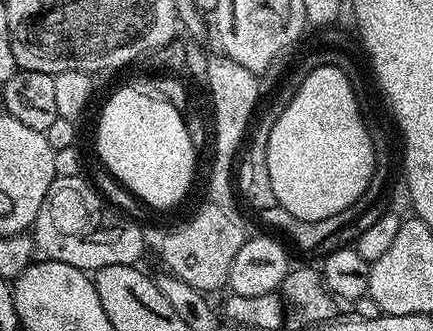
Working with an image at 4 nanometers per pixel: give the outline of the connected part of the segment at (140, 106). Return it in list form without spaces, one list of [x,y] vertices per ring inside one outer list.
[[[140,87],[118,90],[105,103],[96,125],[96,149],[104,160],[103,168],[145,206],[157,205],[160,209],[178,204],[192,185],[196,173],[192,139],[183,112]]]

